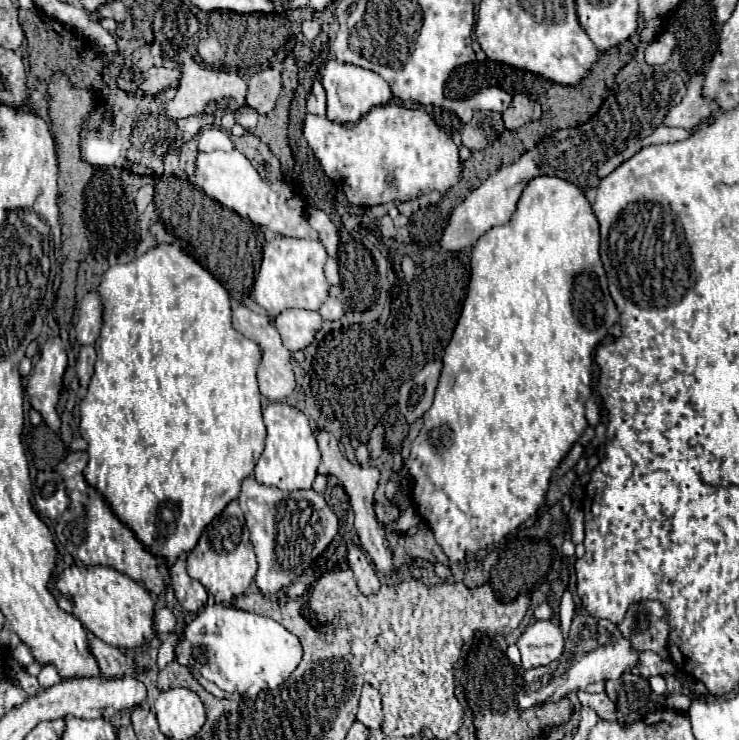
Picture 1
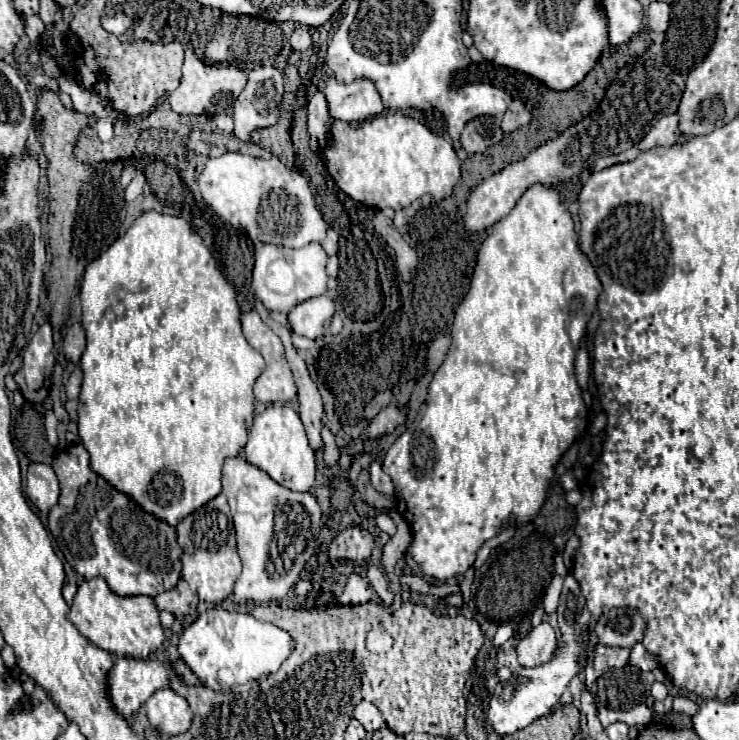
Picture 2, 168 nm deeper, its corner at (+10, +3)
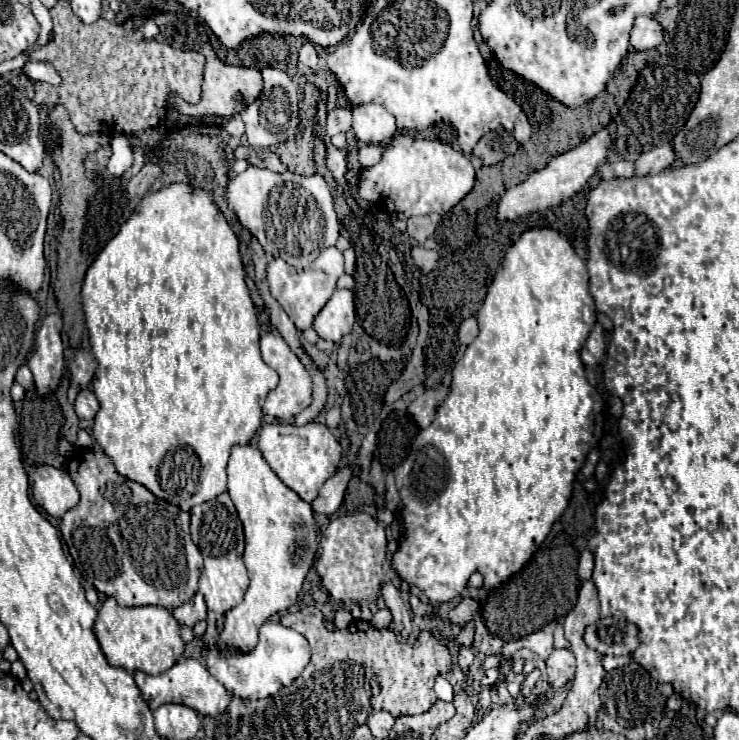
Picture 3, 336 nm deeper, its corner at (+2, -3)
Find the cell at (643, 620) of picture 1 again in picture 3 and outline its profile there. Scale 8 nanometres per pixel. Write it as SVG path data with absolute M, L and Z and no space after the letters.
M604 617L586 629L586 645L600 655L630 655L638 647L638 627L626 619Z

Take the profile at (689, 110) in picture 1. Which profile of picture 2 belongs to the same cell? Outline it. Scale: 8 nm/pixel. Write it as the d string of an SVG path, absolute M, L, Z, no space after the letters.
M678 113L666 115L660 121L654 123L654 127L648 131L648 135L640 141L640 151L646 151L656 145L674 145L680 139L680 129L678 129Z

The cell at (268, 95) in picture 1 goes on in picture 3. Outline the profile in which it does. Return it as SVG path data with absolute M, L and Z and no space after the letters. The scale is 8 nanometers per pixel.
M274 67L262 69L262 77L264 77L262 95L242 111L248 143L254 149L268 149L286 143L288 139L294 137L298 127L298 87L294 85L294 81L284 71Z

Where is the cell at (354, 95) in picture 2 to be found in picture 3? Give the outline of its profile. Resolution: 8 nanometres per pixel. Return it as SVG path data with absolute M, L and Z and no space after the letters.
M370 103L352 107L352 117L354 117L352 129L358 141L380 145L388 143L396 135L396 121L382 105Z

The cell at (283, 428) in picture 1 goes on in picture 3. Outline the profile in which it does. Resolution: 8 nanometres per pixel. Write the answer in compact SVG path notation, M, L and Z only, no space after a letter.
M310 421L302 427L284 423L264 425L258 435L258 449L282 483L296 491L306 503L314 501L324 481L338 471L338 463L342 459L342 445L336 435L326 425L316 421Z

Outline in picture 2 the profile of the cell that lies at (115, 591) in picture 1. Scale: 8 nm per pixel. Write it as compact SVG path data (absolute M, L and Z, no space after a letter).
M102 577L78 583L78 591L74 595L68 619L96 647L110 651L112 655L118 657L144 659L150 655L150 651L156 651L164 641L158 609L152 603L152 599L146 595L130 595L130 597L116 595L114 591L110 591L108 583Z

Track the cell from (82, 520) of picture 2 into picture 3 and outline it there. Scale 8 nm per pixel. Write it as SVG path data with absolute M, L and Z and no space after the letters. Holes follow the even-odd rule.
M92 447L92 449L82 449L82 451L76 451L76 453L74 453L74 457L72 457L72 459L70 459L70 463L68 463L68 473L70 473L70 477L72 477L72 481L74 481L74 483L76 483L76 487L78 487L78 491L80 491L80 503L78 503L78 505L76 505L76 507L74 507L74 509L72 509L72 511L68 511L68 513L66 513L66 515L64 515L64 517L62 517L62 523L60 523L60 531L62 531L62 537L64 537L64 541L66 541L66 545L68 545L68 551L70 551L70 555L72 555L72 559L74 559L74 563L76 563L76 565L78 565L78 563L82 563L82 561L84 561L84 563L86 563L86 565L88 565L88 567L90 567L90 569L92 569L92 575L94 575L94 587L96 587L96 589L98 589L98 591L100 591L100 593L104 593L104 595L108 595L108 597L114 597L114 599L116 599L116 601L118 601L118 605L122 605L122 607L134 607L134 605L160 605L160 607L166 607L166 609L176 609L176 607L180 607L180 605L184 605L184 603L188 603L188 601L190 601L190 599L192 599L192 595L194 595L194 593L196 593L196 591L198 591L198 579L200 579L200 571L202 571L202 553L200 553L200 549L198 549L198 547L196 547L196 545L194 545L194 543L192 543L192 537L190 537L190 513L188 513L188 511L180 511L180 507L176 507L176 505L172 505L172 503L164 503L164 499L156 499L156 495L152 495L152 491L148 491L148 489L146 489L146 487L144 487L144 485L140 485L140 483L136 483L136 481L132 481L132 479L126 479L126 477L122 477L122 475L120 475L120 479L118 479L118 471L116 471L116 467L114 467L114 463L112 463L112 459L108 459L108 455L104 455L104 451L102 451L102 449L100 449L100 447ZM126 513L128 513L128 523L126 523L126 521L124 521L124 517L126 517ZM122 523L126 523L126 525L128 525L128 535L126 535L126 533L124 533L124 529L122 529ZM132 553L134 553L134 557L132 557Z

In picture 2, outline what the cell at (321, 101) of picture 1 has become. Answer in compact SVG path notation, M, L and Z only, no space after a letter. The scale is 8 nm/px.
M316 91L314 97L310 99L310 103L306 107L306 115L308 115L310 147L312 147L314 153L320 155L320 151L326 145L326 123L330 119L328 105L326 105L326 97L320 91Z

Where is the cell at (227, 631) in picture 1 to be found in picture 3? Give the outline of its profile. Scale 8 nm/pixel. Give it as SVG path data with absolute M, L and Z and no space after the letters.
M266 621L260 629L260 641L250 653L222 653L214 645L206 649L208 671L240 699L257 700L276 695L282 687L300 677L310 661L308 641L294 629L278 621Z

